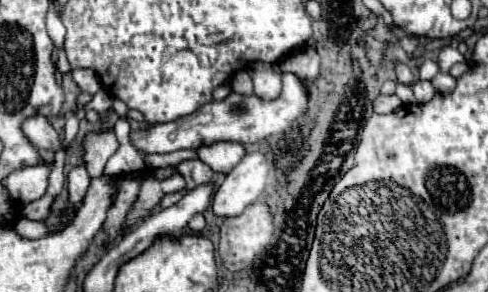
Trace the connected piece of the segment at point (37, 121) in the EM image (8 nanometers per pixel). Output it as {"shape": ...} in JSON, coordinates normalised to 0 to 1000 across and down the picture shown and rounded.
{"shape":[[[59,401],[51,421],[47,421],[47,449],[55,462],[55,476],[80,503],[80,510],[92,510],[92,517],[121,517],[129,483],[121,469],[121,455],[105,435],[105,421],[96,414],[96,401]]]}

